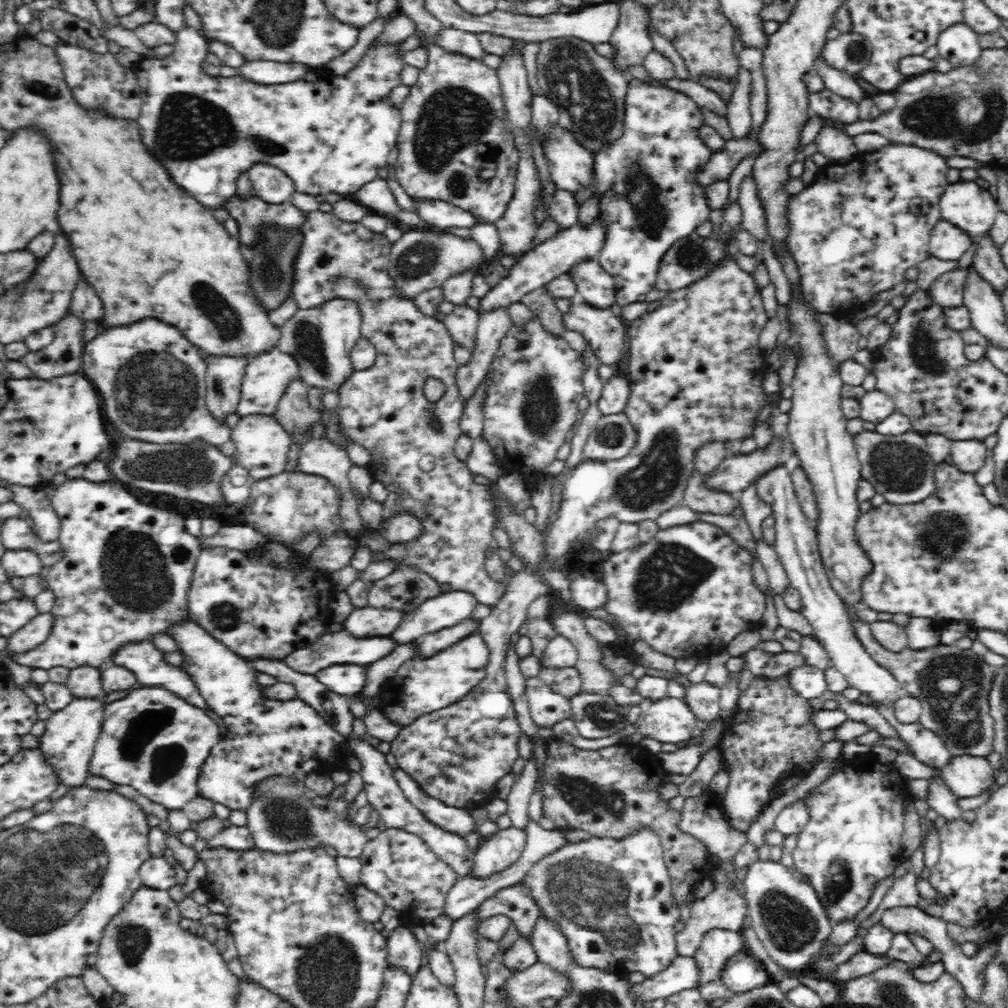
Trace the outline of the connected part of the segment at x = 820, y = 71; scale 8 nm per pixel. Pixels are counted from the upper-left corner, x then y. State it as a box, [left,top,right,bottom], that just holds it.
[816,56,866,105]

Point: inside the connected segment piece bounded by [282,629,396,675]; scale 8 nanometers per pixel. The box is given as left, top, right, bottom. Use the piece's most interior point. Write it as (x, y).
(341, 647)

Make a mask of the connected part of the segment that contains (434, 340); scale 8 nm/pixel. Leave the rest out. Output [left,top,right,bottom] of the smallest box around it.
[291,211,506,610]

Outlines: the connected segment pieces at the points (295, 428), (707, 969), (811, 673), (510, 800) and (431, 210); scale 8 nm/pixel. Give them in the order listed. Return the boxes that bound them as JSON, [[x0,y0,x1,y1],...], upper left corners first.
[[273,378,322,445],[692,928,745,986],[787,663,828,699],[507,755,538,830],[414,200,479,230]]

